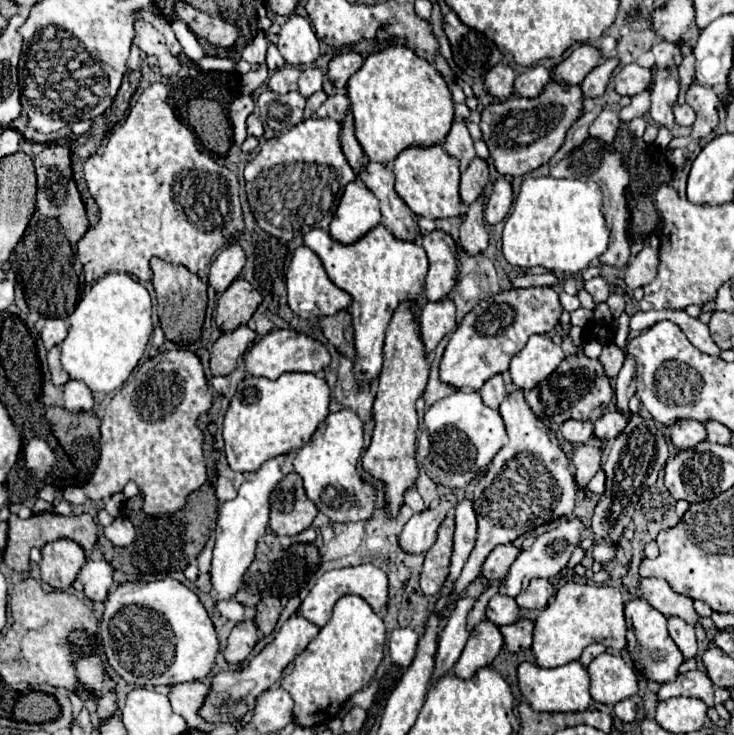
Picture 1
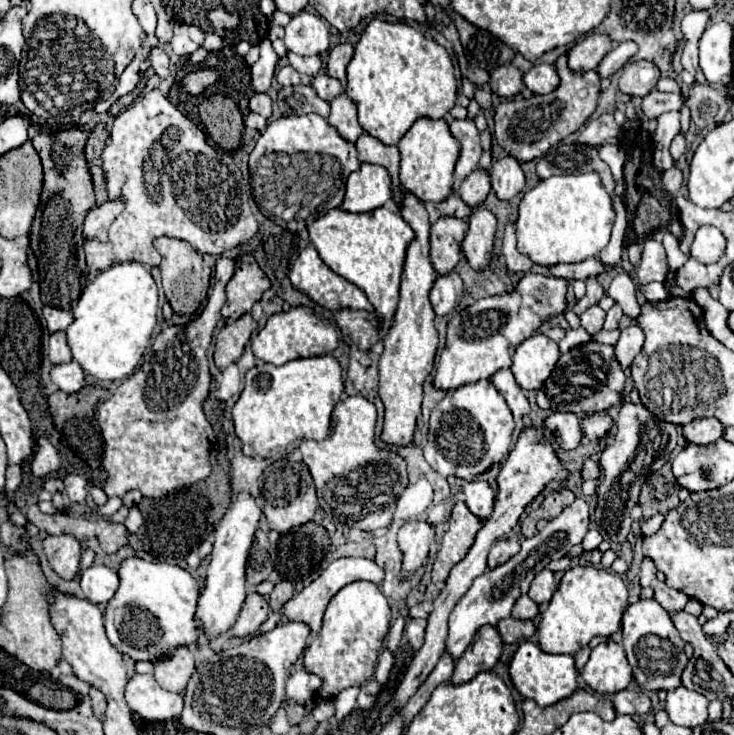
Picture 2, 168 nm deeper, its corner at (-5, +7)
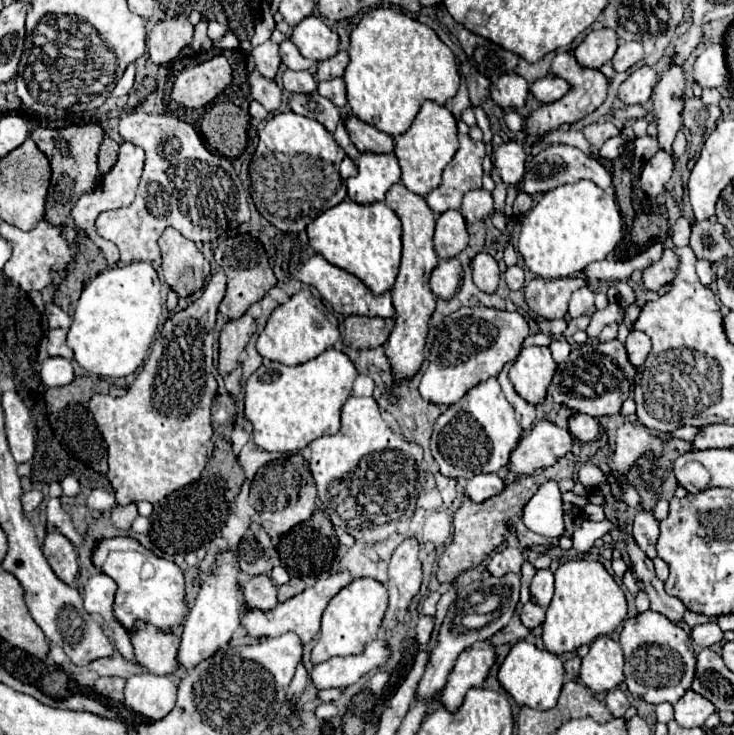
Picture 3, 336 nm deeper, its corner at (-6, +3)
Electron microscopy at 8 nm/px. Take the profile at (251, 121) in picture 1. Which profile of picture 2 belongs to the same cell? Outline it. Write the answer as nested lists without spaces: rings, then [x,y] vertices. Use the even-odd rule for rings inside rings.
[[[254,93],[250,97],[250,111],[264,115],[266,119],[272,115],[272,99],[268,93]]]

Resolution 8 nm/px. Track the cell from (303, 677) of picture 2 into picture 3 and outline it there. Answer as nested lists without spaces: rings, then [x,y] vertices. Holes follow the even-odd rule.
[[[377,639],[365,647],[363,655],[349,657],[333,657],[313,667],[309,673],[313,685],[321,689],[345,689],[357,683],[365,673],[375,669],[387,659],[389,651],[385,647],[385,639]]]

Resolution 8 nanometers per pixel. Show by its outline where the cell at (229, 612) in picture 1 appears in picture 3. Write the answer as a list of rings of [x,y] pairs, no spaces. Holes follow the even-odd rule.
[[[281,565],[274,567],[270,572],[269,577],[273,580],[277,587],[280,587],[290,580],[289,573],[287,573],[287,570]]]

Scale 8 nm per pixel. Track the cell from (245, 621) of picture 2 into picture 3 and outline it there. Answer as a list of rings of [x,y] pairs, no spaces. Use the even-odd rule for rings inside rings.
[[[267,575],[251,577],[243,585],[243,609],[271,611],[277,605],[277,587]]]

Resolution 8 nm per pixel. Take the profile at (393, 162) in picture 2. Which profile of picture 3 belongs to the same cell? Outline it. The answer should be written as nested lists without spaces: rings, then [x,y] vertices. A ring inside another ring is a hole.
[[[353,115],[347,119],[345,127],[347,127],[347,133],[349,133],[353,145],[361,153],[393,153],[393,149],[395,149],[395,141],[391,135],[381,133],[379,129],[359,121]]]

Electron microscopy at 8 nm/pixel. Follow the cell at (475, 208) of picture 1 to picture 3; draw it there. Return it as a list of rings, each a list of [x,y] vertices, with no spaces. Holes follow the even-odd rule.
[[[477,253],[471,261],[471,269],[473,269],[473,283],[487,293],[493,293],[499,285],[499,267],[497,261],[489,255],[489,253]]]

